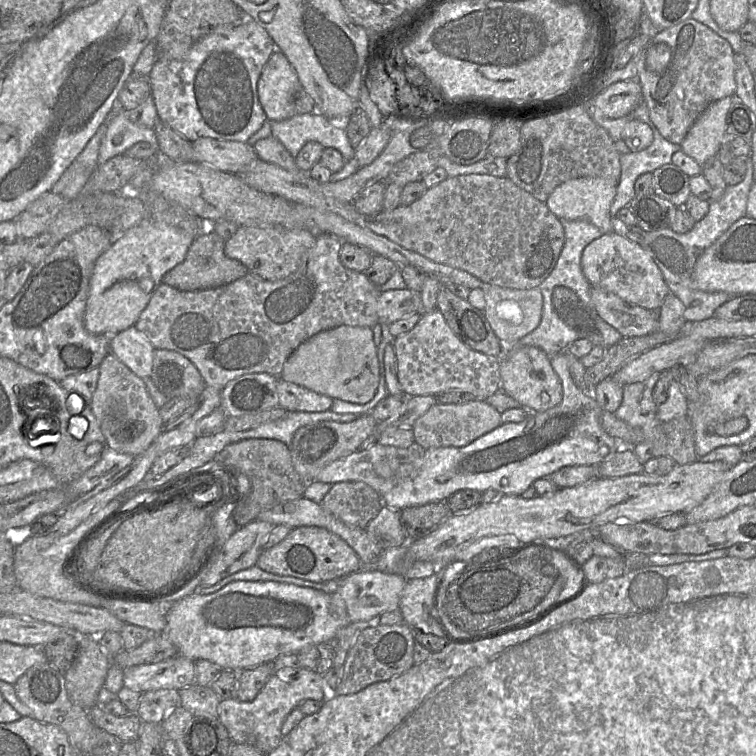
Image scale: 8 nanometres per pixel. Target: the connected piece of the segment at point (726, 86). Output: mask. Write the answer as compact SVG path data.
M688 18L659 32L640 54L637 80L649 118L667 141L681 146L689 129L713 102L736 92L735 53L706 25Z

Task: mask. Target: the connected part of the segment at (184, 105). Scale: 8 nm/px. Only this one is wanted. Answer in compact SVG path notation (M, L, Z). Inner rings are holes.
M244 14L243 20L233 25L219 27L191 45L170 45L160 50L148 76L160 121L192 143L200 138L247 142L267 121L258 99L257 83L276 45L259 23Z

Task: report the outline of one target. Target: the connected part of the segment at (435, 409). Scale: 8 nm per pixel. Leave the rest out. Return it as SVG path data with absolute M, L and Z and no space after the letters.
M486 401L464 404L435 404L414 425L415 444L425 450L441 447L463 447L502 424L501 413Z

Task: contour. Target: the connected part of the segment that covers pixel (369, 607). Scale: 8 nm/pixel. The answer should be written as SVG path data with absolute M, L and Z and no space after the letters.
M362 567L339 579L336 591L345 601L349 622L376 622L380 615L399 608L402 591L406 585L406 578L396 573L387 573L375 568Z

